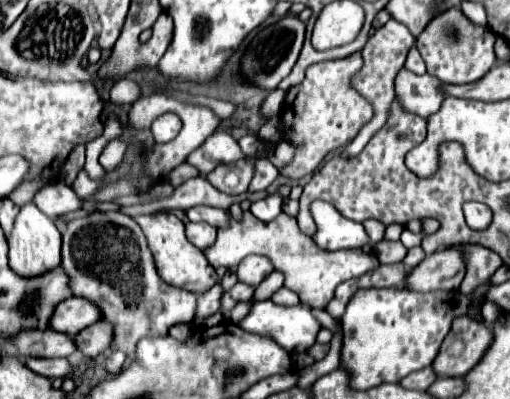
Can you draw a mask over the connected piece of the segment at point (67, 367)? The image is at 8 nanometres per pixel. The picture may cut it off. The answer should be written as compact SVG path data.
M25 358L25 366L31 368L35 374L47 376L47 378L65 378L71 372L71 364L65 358Z

